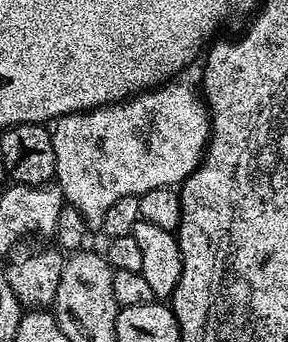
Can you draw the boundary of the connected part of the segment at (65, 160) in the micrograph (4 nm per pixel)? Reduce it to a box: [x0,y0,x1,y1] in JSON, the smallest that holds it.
[51,80,210,227]

